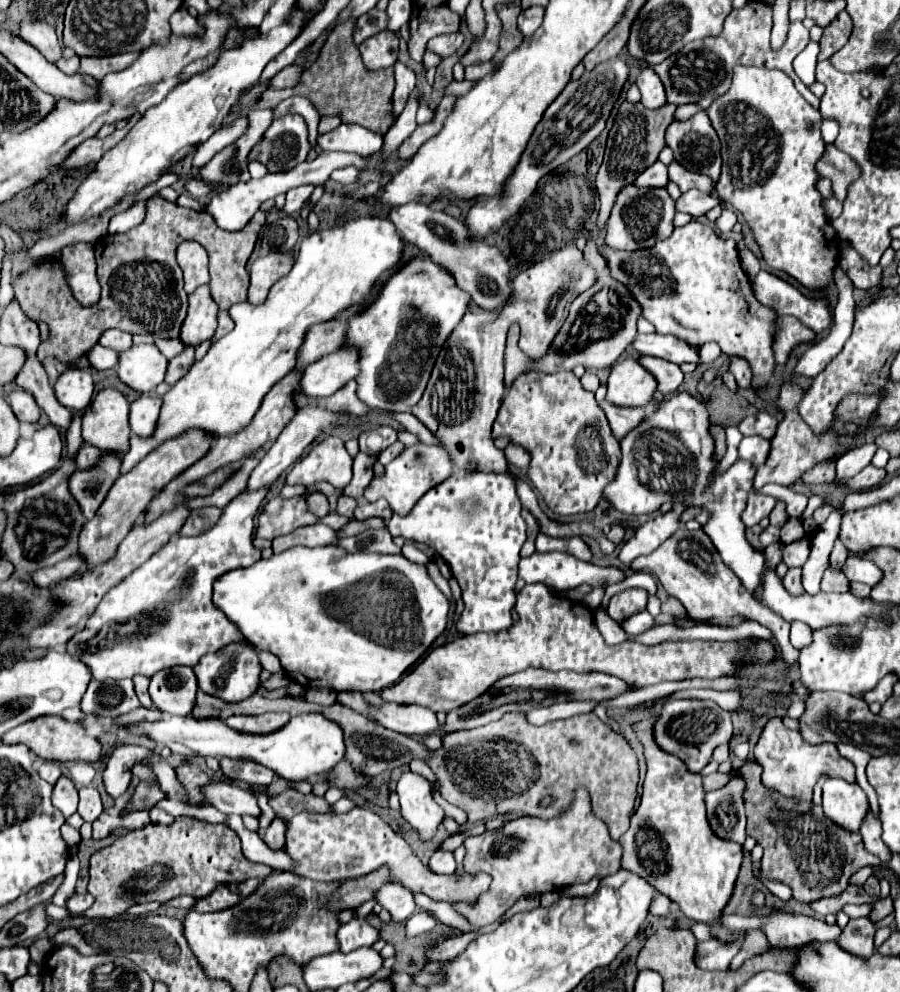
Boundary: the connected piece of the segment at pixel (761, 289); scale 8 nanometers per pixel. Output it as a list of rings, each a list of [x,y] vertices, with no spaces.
[[[763,270],[755,278],[751,278],[751,286],[755,298],[763,306],[773,308],[777,314],[795,316],[815,334],[821,334],[831,326],[831,312],[827,310],[827,302],[823,298],[805,298],[797,288]]]

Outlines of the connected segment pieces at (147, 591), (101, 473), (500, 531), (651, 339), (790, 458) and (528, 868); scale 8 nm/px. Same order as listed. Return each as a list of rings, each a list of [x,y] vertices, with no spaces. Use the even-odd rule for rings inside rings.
[[[269,488],[241,492],[223,508],[221,518],[213,528],[197,536],[177,536],[169,540],[157,554],[153,554],[153,558],[149,558],[145,564],[125,576],[105,594],[105,598],[101,598],[95,614],[89,616],[85,628],[67,642],[67,652],[83,660],[95,680],[121,680],[133,678],[135,674],[151,676],[163,668],[179,664],[195,666],[207,652],[217,652],[219,648],[233,642],[247,642],[241,630],[237,630],[237,626],[233,626],[233,622],[229,622],[229,618],[225,618],[225,614],[217,606],[213,606],[211,594],[213,582],[221,574],[235,568],[251,566],[261,558],[261,552],[253,546],[253,518],[259,512],[267,492]]]
[[[103,454],[101,462],[89,470],[77,470],[69,478],[69,490],[79,502],[85,518],[93,518],[101,502],[105,500],[109,488],[119,478],[121,458],[117,454]]]
[[[473,472],[473,474],[451,474],[445,482],[431,488],[407,516],[393,514],[387,522],[391,536],[401,536],[405,540],[423,542],[437,550],[437,554],[451,566],[453,578],[459,582],[463,592],[465,610],[457,622],[463,634],[479,632],[501,632],[507,630],[511,620],[511,610],[515,606],[515,582],[519,550],[525,542],[525,520],[521,518],[521,502],[515,492],[515,474],[503,472]]]
[[[639,334],[633,346],[641,356],[657,356],[675,364],[683,362],[699,364],[699,346],[689,346],[689,342],[681,342],[681,338],[677,336]]]
[[[793,382],[783,384],[781,394],[779,394],[779,410],[785,414],[785,418],[779,422],[777,434],[771,440],[771,450],[769,450],[767,462],[757,468],[757,474],[755,474],[755,480],[753,480],[753,490],[759,490],[769,482],[789,486],[789,484],[797,482],[801,478],[801,474],[805,470],[813,468],[817,462],[839,458],[845,452],[845,448],[837,444],[837,436],[833,436],[833,434],[815,436],[811,432],[811,428],[801,420],[801,416],[797,414],[797,404],[799,404],[801,398],[803,398],[803,392]]]
[[[579,788],[575,792],[573,806],[563,816],[559,816],[559,818],[543,820],[543,818],[523,816],[523,818],[507,822],[499,830],[491,830],[491,832],[485,832],[481,836],[469,836],[469,838],[473,838],[473,840],[477,838],[479,842],[469,842],[469,846],[465,846],[467,848],[467,856],[463,860],[465,872],[469,872],[469,874],[485,872],[485,874],[489,874],[493,878],[489,890],[485,894],[481,894],[481,898],[477,898],[477,902],[461,902],[465,906],[455,906],[453,904],[453,908],[463,918],[467,918],[471,924],[475,924],[475,926],[489,926],[489,924],[493,924],[521,896],[555,892],[555,890],[561,890],[563,886],[573,886],[573,884],[589,882],[593,876],[605,878],[609,874],[615,874],[619,870],[619,860],[621,860],[621,846],[611,840],[607,826],[599,818],[593,816],[589,794],[587,794],[585,788]]]

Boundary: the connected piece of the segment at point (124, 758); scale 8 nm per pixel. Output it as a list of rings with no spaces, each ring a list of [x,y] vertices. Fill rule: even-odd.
[[[121,744],[111,752],[103,770],[103,784],[111,798],[119,798],[127,790],[131,782],[131,766],[149,758],[151,752],[153,750],[137,744]]]

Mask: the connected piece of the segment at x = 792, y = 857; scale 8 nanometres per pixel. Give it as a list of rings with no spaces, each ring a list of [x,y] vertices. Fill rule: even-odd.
[[[745,762],[737,772],[733,770],[731,774],[741,774],[741,778],[745,778],[745,816],[747,816],[747,836],[753,836],[757,840],[757,844],[763,848],[763,858],[761,858],[761,872],[765,878],[771,878],[771,880],[779,880],[783,884],[787,884],[793,892],[793,898],[799,900],[799,902],[815,902],[815,900],[821,900],[821,898],[831,898],[831,896],[837,896],[841,894],[847,886],[849,886],[849,858],[851,858],[851,848],[843,850],[839,848],[837,844],[837,850],[833,846],[833,822],[829,822],[821,810],[821,806],[815,806],[813,802],[803,802],[803,800],[797,800],[797,798],[787,798],[787,796],[781,796],[779,792],[773,792],[773,790],[767,790],[763,784],[761,784],[761,766],[757,762]]]

